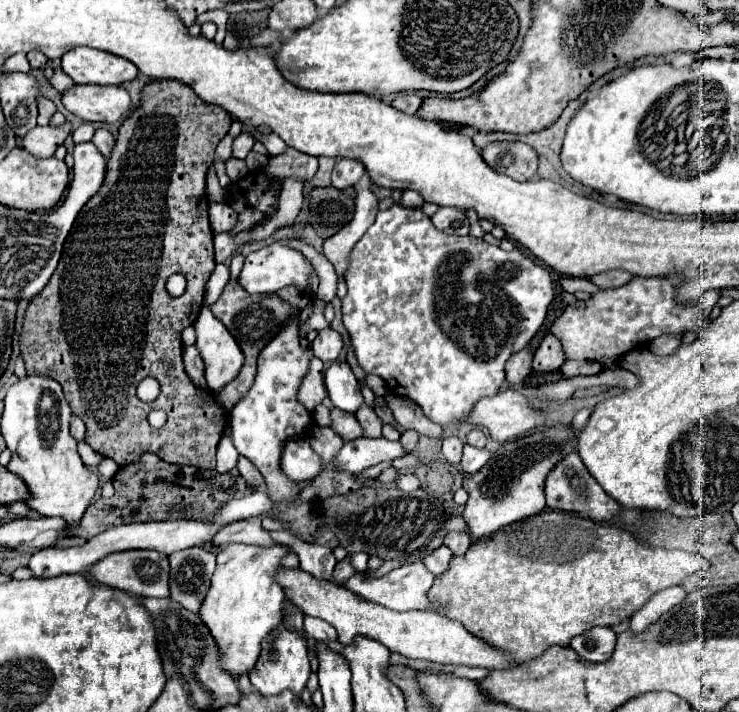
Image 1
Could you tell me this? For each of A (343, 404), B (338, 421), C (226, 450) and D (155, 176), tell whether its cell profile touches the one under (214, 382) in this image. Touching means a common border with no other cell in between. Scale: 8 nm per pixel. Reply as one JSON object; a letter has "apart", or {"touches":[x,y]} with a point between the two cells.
{"A":"apart","B":"apart","C":"apart","D":{"touches":[198,315]}}

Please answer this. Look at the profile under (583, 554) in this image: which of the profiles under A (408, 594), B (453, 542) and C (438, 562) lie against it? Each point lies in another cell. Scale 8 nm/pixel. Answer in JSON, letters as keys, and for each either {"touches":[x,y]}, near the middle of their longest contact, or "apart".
{"A":{"touches":[431,597]},"B":{"touches":[466,552]},"C":{"touches":[448,566]}}

